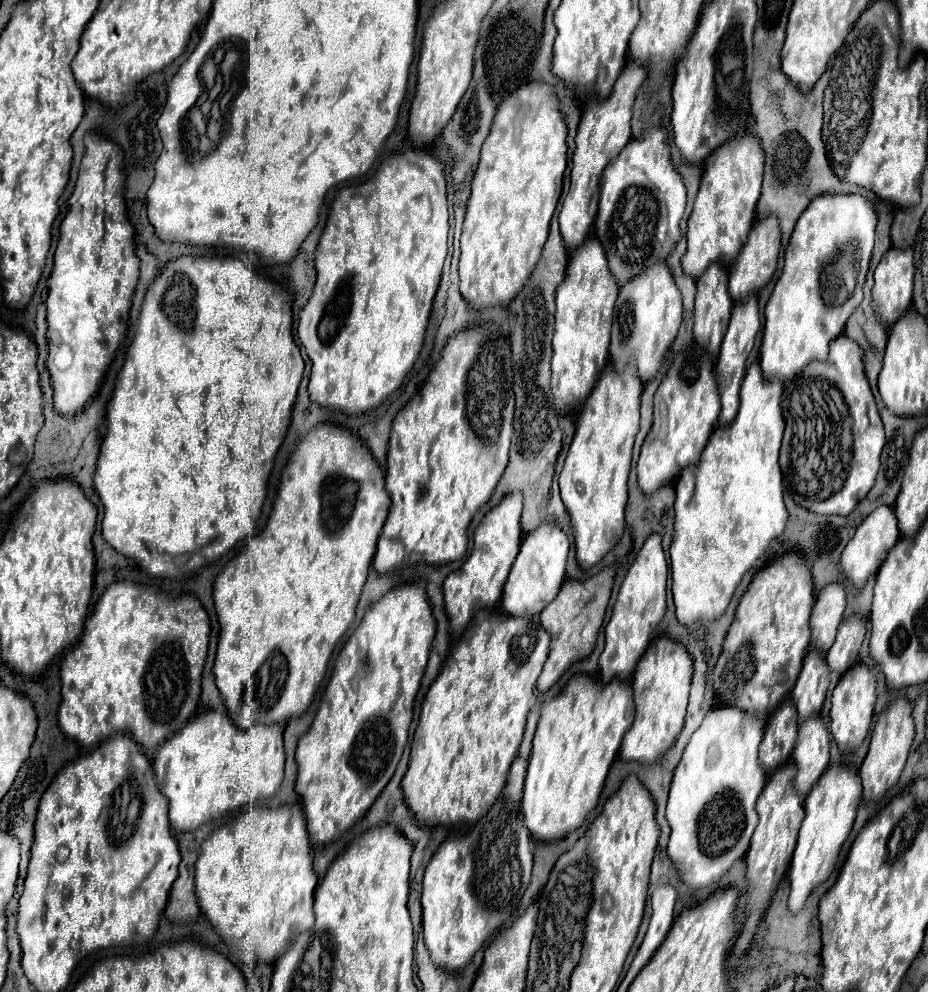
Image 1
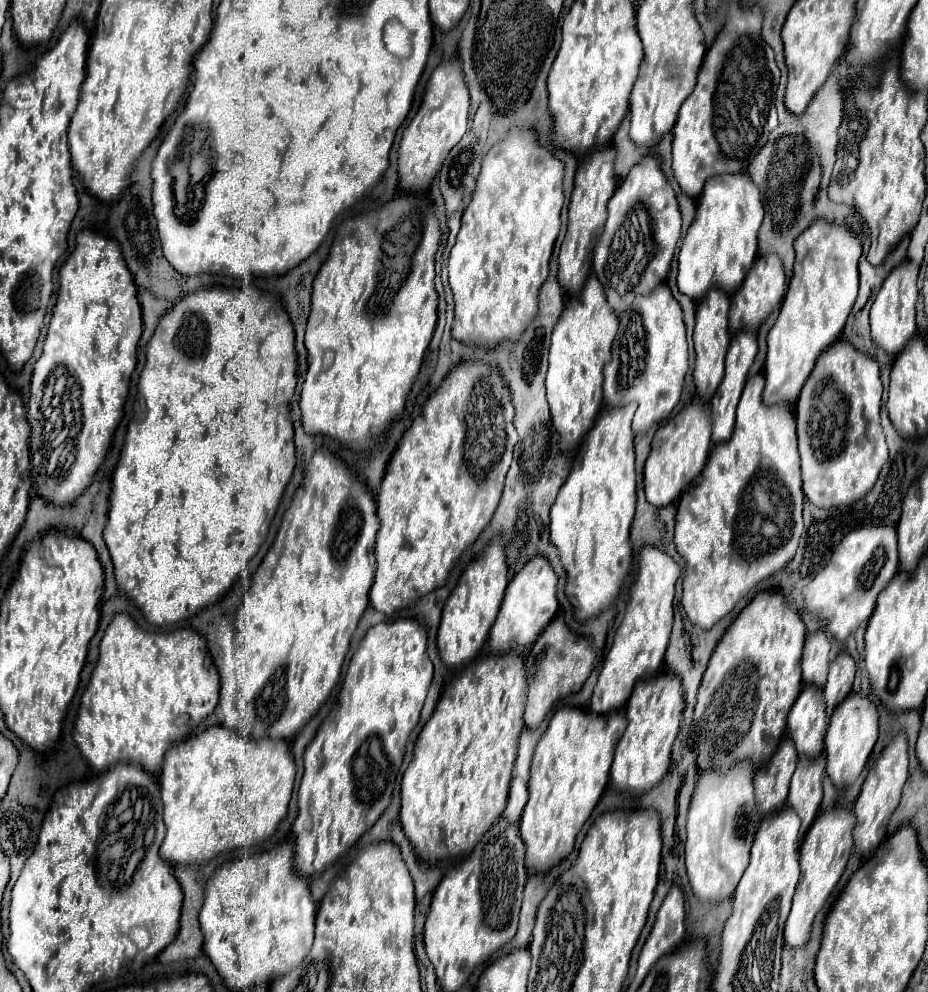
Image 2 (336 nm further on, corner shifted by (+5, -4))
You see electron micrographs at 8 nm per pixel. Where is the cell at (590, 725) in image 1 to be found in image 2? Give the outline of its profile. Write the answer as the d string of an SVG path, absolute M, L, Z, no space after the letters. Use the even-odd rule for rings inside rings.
M560 708L552 716L548 730L540 738L532 768L530 768L530 800L524 808L520 820L520 836L526 846L526 868L536 874L548 872L560 860L564 860L572 850L578 832L582 830L584 822L590 818L594 806L598 804L610 776L610 766L614 760L614 750L622 732L626 730L626 716L624 712L608 712L606 716L594 716L592 712L578 710L578 708Z

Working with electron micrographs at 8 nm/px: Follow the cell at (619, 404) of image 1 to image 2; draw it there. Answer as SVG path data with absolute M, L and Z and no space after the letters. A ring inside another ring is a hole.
M634 404L600 412L550 510L550 542L560 552L568 574L566 596L580 622L596 618L618 600L622 582L632 568L630 524L636 508L632 416Z

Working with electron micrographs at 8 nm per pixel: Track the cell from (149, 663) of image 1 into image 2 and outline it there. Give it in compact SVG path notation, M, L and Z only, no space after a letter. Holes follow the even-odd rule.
M116 614L100 642L100 658L92 672L86 694L82 696L74 740L86 762L98 772L106 772L118 762L130 762L140 764L146 772L154 774L162 768L166 750L170 750L176 742L186 740L192 728L196 728L216 708L218 692L218 672L212 664L204 638L196 630L182 628L152 634L142 630L128 614Z

